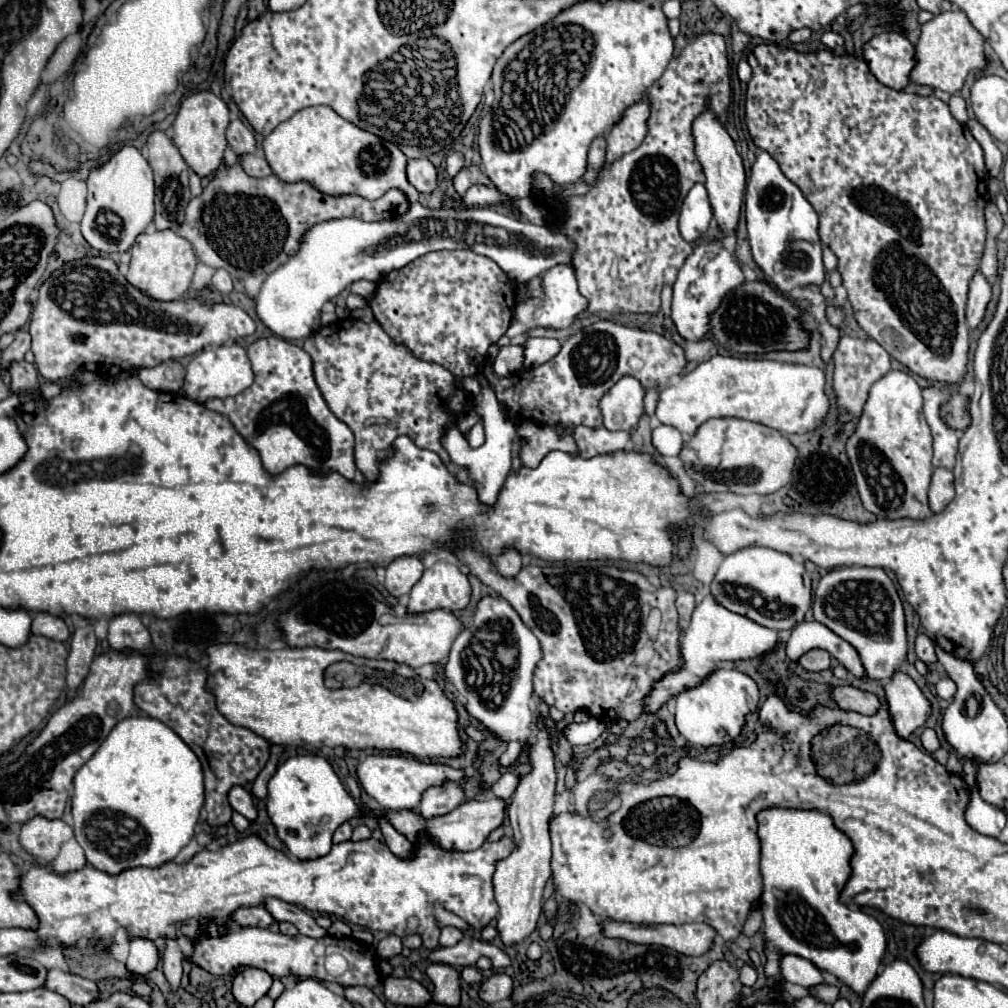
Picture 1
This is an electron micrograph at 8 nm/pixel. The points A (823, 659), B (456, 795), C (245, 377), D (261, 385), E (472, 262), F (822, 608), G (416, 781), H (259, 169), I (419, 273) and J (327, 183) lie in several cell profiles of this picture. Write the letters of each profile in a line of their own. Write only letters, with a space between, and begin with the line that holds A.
A
B
C
D
E I
F
G
H
J

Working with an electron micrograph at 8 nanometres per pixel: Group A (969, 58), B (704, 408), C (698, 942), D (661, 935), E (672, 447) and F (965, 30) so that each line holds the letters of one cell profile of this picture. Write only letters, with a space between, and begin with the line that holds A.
A F
B
C D
E

